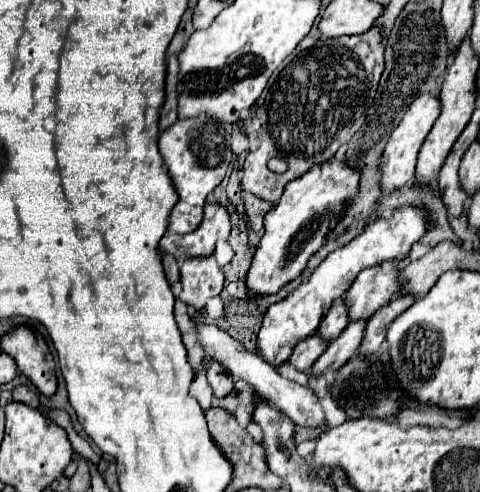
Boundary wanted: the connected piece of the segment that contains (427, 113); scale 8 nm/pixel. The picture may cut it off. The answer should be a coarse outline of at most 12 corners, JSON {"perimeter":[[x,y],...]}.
{"perimeter":[[440,100],[410,104],[380,158],[390,194],[414,178],[418,150],[440,114]]}

